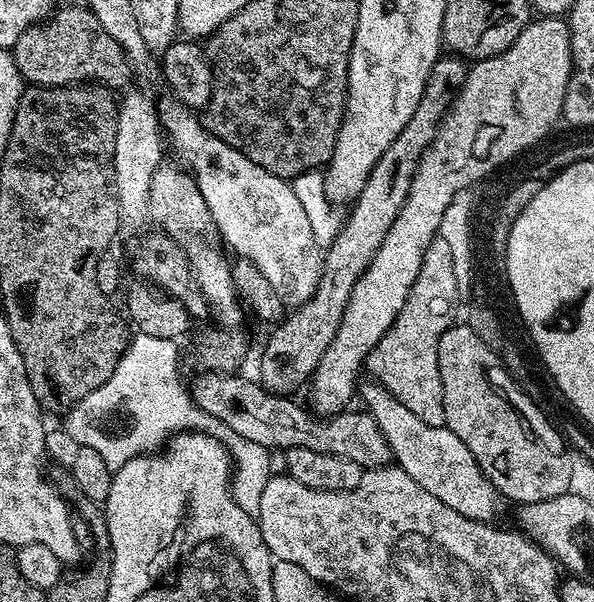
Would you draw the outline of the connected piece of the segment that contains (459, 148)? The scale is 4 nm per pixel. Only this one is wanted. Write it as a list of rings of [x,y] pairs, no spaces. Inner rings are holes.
[[[545,16],[543,18],[533,19],[522,30],[522,34],[518,34],[518,38],[514,38],[514,42],[506,50],[502,50],[496,56],[487,56],[484,60],[475,61],[469,67],[468,76],[464,79],[464,84],[460,88],[460,93],[456,95],[456,101],[452,103],[451,108],[444,115],[444,120],[440,124],[440,129],[436,132],[436,137],[430,142],[430,146],[422,154],[422,158],[418,162],[418,170],[414,174],[414,178],[410,182],[410,194],[406,194],[406,202],[402,202],[402,210],[398,210],[398,218],[394,218],[394,226],[390,226],[390,231],[386,233],[386,238],[382,238],[382,246],[378,246],[378,250],[374,254],[374,258],[368,266],[366,266],[364,272],[356,282],[354,282],[353,289],[350,290],[350,300],[346,302],[346,310],[342,314],[342,322],[338,326],[338,334],[334,334],[334,338],[330,342],[330,346],[326,346],[326,354],[322,354],[322,362],[318,362],[316,371],[313,372],[310,381],[310,389],[312,388],[312,404],[310,408],[313,413],[319,414],[325,418],[334,416],[338,412],[345,411],[349,407],[348,404],[358,392],[358,383],[356,379],[359,378],[360,372],[362,376],[362,369],[365,367],[370,350],[374,350],[374,346],[378,344],[380,339],[385,336],[390,328],[396,321],[396,318],[402,306],[406,304],[406,298],[410,294],[410,290],[414,286],[414,282],[418,278],[418,270],[422,268],[422,262],[424,261],[424,255],[426,250],[432,245],[433,241],[438,238],[440,231],[440,223],[444,219],[448,212],[448,207],[453,202],[454,198],[460,191],[466,191],[467,188],[473,184],[477,184],[480,181],[487,181],[492,171],[495,168],[500,168],[503,164],[508,164],[516,155],[521,152],[527,153],[528,149],[528,134],[538,134],[538,124],[546,124],[546,116],[553,116],[554,114],[562,114],[554,108],[554,106],[548,106],[546,104],[564,104],[566,98],[566,86],[570,82],[572,77],[572,33],[568,26],[567,19],[558,16]]]

